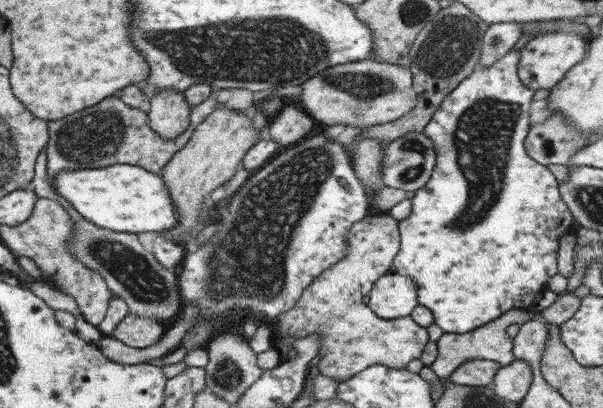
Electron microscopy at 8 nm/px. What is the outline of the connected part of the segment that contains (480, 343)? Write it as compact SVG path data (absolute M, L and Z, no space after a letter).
M512 309L470 332L465 332L464 334L443 332L435 342L437 344L436 360L428 368L440 379L450 376L455 371L454 369L458 369L458 366L464 365L466 361L475 359L496 362L500 367L507 366L515 358L512 356L512 341L506 335L506 327L510 326L510 324L521 325L536 318L537 316L532 310Z

